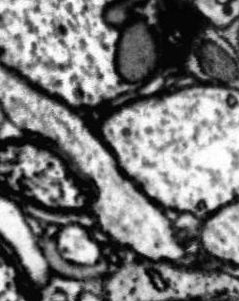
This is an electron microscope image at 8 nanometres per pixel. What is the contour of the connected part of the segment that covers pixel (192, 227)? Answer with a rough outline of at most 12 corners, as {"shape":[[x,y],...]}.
{"shape":[[180,213],[174,221],[176,231],[198,235],[198,217]]}

